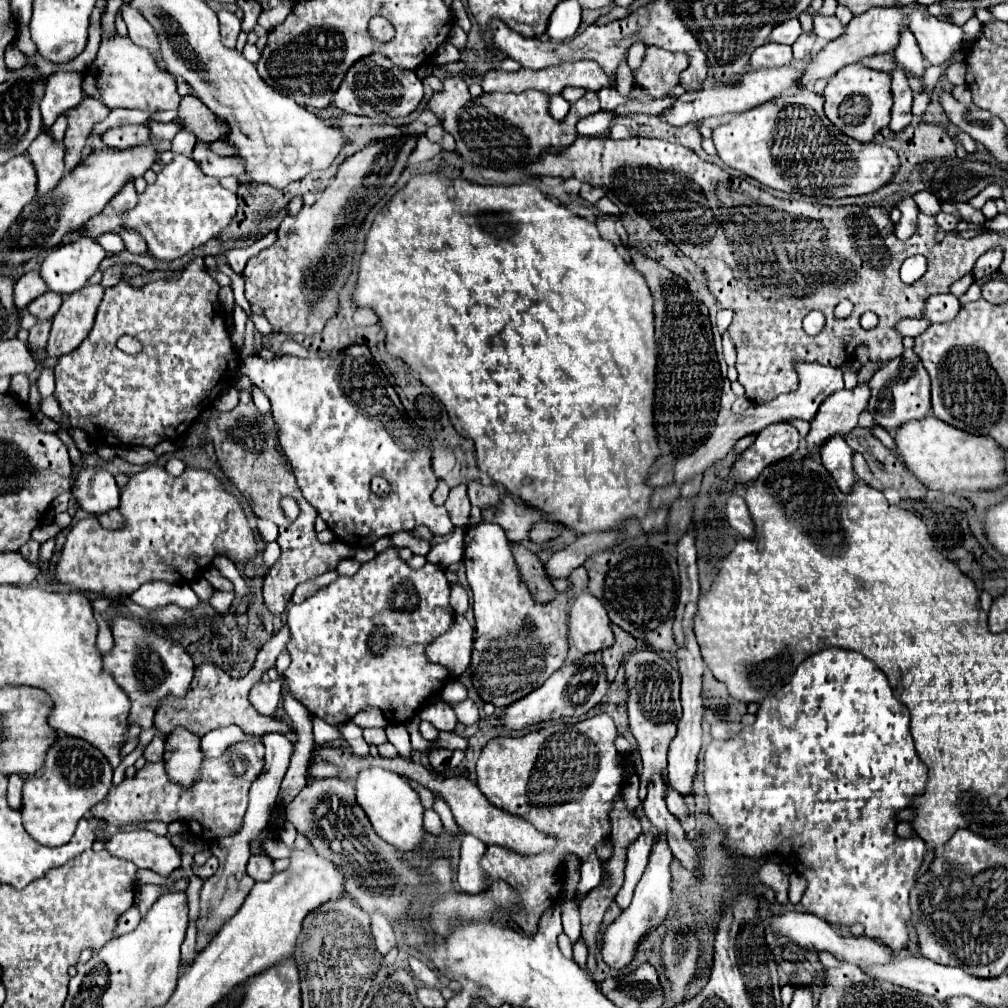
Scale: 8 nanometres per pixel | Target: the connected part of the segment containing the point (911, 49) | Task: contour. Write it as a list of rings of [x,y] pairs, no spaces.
[[[904,26],[904,36],[900,38],[900,44],[896,48],[896,54],[894,54],[898,66],[912,78],[918,78],[922,80],[924,76],[924,70],[926,70],[926,62],[924,62],[924,56],[916,44],[916,38],[914,34],[908,30],[908,26]]]

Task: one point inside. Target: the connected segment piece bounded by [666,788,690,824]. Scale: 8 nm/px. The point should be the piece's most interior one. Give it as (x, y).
(676, 805)

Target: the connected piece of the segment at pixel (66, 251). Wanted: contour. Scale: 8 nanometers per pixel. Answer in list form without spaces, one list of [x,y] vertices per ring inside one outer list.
[[[78,238],[64,246],[54,248],[40,266],[40,276],[48,290],[58,294],[82,288],[86,280],[98,270],[106,252],[94,238]]]

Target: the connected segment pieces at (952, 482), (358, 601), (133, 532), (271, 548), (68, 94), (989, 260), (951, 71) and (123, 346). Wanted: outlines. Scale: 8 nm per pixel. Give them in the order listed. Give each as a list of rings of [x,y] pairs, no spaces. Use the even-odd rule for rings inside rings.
[[[926,416],[924,420],[910,420],[894,430],[896,452],[900,454],[904,466],[928,488],[940,492],[958,490],[990,490],[1006,482],[1002,454],[996,442],[956,430],[944,424],[936,416]]]
[[[386,548],[382,554],[378,554],[376,558],[372,558],[370,562],[364,562],[360,566],[360,570],[354,576],[338,576],[332,584],[320,588],[316,594],[312,594],[310,598],[306,598],[302,604],[288,604],[286,614],[288,614],[288,626],[290,626],[290,642],[288,642],[288,652],[290,652],[290,666],[284,672],[284,676],[290,680],[290,692],[292,696],[304,704],[308,708],[308,712],[316,718],[322,718],[324,722],[332,724],[332,726],[340,726],[344,722],[350,722],[358,712],[366,710],[366,708],[380,708],[384,712],[384,718],[390,724],[406,724],[410,722],[422,708],[424,704],[428,704],[432,698],[436,698],[444,686],[450,680],[450,672],[446,666],[442,664],[434,664],[428,660],[426,656],[426,648],[432,640],[436,640],[438,636],[446,634],[450,630],[450,626],[454,624],[454,610],[450,606],[450,583],[447,580],[444,570],[439,566],[426,562],[420,570],[412,570],[398,554],[398,548]]]
[[[148,466],[146,470],[130,476],[128,484],[122,488],[118,510],[124,518],[124,526],[118,530],[102,528],[94,516],[82,518],[70,528],[58,554],[58,562],[52,570],[56,582],[80,592],[96,592],[106,598],[128,596],[150,580],[190,584],[210,568],[216,556],[226,556],[234,564],[248,564],[258,556],[254,530],[248,526],[244,508],[240,506],[238,498],[222,486],[212,470],[206,468],[186,466],[184,474],[174,478],[162,466]]]
[[[276,541],[268,543],[266,550],[264,550],[264,566],[266,566],[266,568],[270,568],[270,566],[278,560],[278,556],[280,556],[280,554],[280,546]]]
[[[56,72],[48,78],[46,94],[40,102],[42,122],[46,128],[50,128],[56,122],[58,114],[80,104],[80,100],[84,98],[82,80],[84,76],[80,72]],[[70,74],[78,74],[78,78],[74,80]]]
[[[998,248],[996,250],[988,250],[986,254],[982,254],[976,260],[976,264],[974,264],[970,274],[972,274],[974,280],[982,280],[986,276],[992,276],[998,270],[1000,262],[1002,262],[1002,250],[998,250]]]
[[[958,62],[958,64],[950,64],[946,70],[944,70],[944,76],[954,84],[954,86],[960,86],[966,82],[966,62]]]
[[[122,336],[118,340],[117,346],[127,354],[136,354],[136,352],[140,352],[140,341],[132,336]]]

